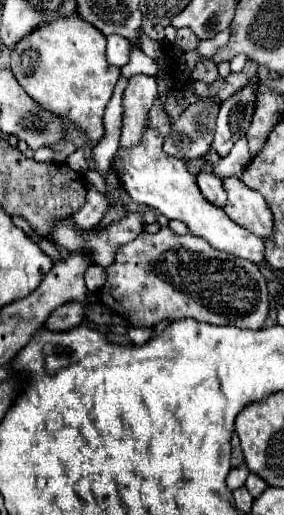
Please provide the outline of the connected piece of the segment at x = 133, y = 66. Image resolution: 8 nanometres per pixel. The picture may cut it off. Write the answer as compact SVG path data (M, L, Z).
M130 44L130 60L128 64L121 68L121 76L126 76L126 78L132 78L134 74L152 74L156 76L158 72L158 66L152 58L148 58L140 48L136 48L134 44Z

